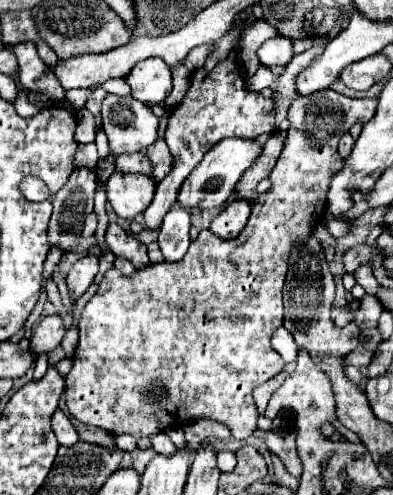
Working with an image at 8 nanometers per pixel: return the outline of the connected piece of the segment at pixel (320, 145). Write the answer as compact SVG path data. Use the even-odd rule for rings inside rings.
M323 90L323 92L315 92L311 96L299 96L293 100L289 112L287 112L287 120L291 122L291 128L287 132L285 138L285 146L281 150L281 156L275 164L275 168L269 174L271 180L271 190L261 194L255 204L253 204L253 212L249 216L247 226L243 228L243 232L233 238L233 240L221 240L215 234L211 234L209 230L201 230L199 236L191 242L187 254L183 260L179 262L159 262L159 264L149 264L143 270L137 270L133 276L125 278L117 268L109 270L103 280L99 282L99 288L95 292L95 296L85 304L81 318L79 318L79 346L75 350L73 356L73 368L67 374L65 382L67 382L67 390L65 390L65 402L67 408L71 412L73 418L77 418L83 424L91 424L91 426L99 426L105 428L111 434L133 434L137 438L143 436L153 436L161 430L167 430L171 426L175 426L175 416L181 424L189 422L189 420L199 420L199 418L211 418L217 420L221 424L227 424L231 430L231 436L237 440L245 440L253 434L253 430L257 428L257 404L253 400L253 390L271 380L273 376L277 376L283 368L285 368L285 360L271 348L271 338L273 332L283 326L283 286L285 286L285 278L287 278L287 266L289 266L289 254L293 250L293 246L305 238L309 238L315 230L315 226L323 220L325 214L325 196L327 196L327 180L331 178L331 174L335 174L335 170L341 170L343 166L343 158L339 158L337 154L337 142L339 138L353 126L353 124L365 124L377 108L377 100L373 98L347 98L335 90Z

